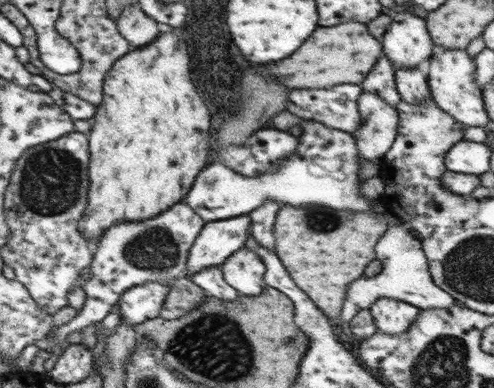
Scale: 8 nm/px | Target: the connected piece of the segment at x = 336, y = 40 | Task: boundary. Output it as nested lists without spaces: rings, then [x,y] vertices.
[[[345,22],[333,28],[317,28],[303,44],[277,64],[259,66],[259,72],[275,76],[281,84],[289,88],[329,88],[333,84],[360,85],[372,70],[378,56],[382,54],[380,41],[367,32],[366,24]]]

